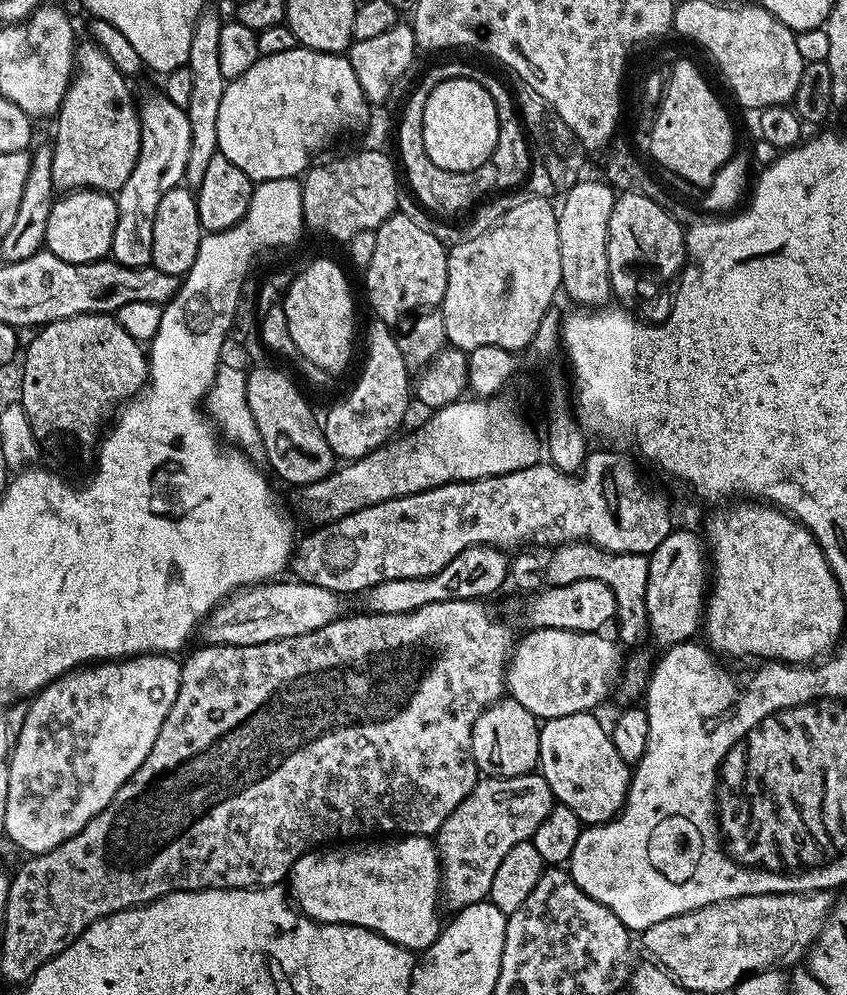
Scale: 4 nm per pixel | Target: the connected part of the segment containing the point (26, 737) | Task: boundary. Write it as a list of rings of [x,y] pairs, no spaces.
[[[172,654],[129,656],[122,660],[81,666],[59,676],[37,692],[27,705],[21,733],[9,758],[10,786],[6,790],[6,822],[2,832],[24,854],[49,852],[84,829],[146,762],[174,698],[178,698],[181,661]]]

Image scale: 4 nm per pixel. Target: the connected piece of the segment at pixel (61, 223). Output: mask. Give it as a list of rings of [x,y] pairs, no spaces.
[[[77,190],[61,195],[50,210],[50,218],[46,222],[44,243],[47,251],[75,264],[89,264],[105,259],[111,250],[111,239],[114,238],[117,219],[118,206],[115,195],[91,190]]]

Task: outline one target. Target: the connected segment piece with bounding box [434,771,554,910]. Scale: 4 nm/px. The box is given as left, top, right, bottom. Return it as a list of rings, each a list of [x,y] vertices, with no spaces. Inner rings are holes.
[[[535,771],[528,772],[524,776],[514,778],[498,778],[497,776],[484,776],[477,779],[476,785],[462,798],[462,802],[442,822],[442,826],[436,831],[434,843],[436,855],[440,857],[440,891],[445,905],[452,910],[459,910],[478,903],[485,899],[490,890],[490,882],[494,882],[494,874],[498,866],[502,866],[502,858],[518,846],[518,842],[526,842],[532,839],[534,830],[546,818],[546,814],[552,809],[554,797],[550,786],[544,781],[544,777]]]

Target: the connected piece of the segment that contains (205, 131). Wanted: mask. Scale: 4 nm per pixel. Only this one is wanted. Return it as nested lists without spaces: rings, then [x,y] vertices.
[[[212,6],[205,7],[196,19],[194,34],[190,38],[190,58],[186,67],[190,70],[190,102],[187,113],[190,120],[190,156],[186,161],[183,183],[195,190],[202,186],[206,166],[210,158],[218,155],[218,106],[222,106],[225,78],[218,67],[218,41],[225,21]]]

